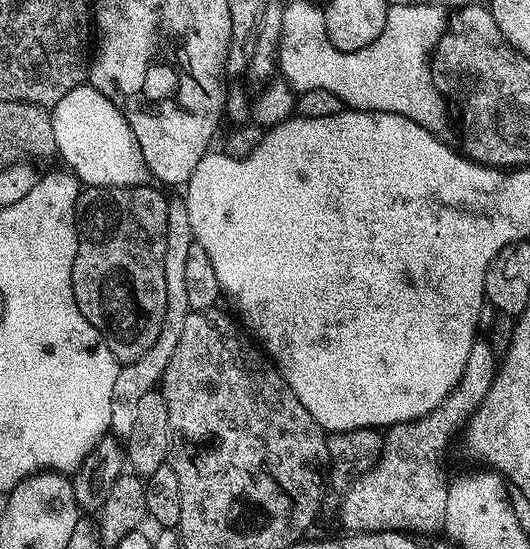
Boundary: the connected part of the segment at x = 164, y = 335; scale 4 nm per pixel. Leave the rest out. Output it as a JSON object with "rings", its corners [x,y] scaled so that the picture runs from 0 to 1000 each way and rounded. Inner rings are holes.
{"rings":[[[317,361],[315,444],[311,446],[311,534],[315,536],[311,585],[304,592],[304,607],[296,614],[289,636],[281,636],[281,643],[274,643],[274,650],[266,650],[258,659],[234,661],[226,667],[225,678],[221,679],[221,696],[213,699],[213,738],[209,740],[208,783],[211,794],[238,796],[243,789],[251,789],[251,767],[258,760],[258,730],[266,730],[266,723],[274,723],[274,716],[294,710],[296,699],[306,692],[311,672],[326,650],[326,636],[334,636],[334,621],[342,621],[342,599],[349,599],[349,577],[357,565],[353,557],[357,539],[349,534],[349,466],[357,463],[357,446],[364,441],[368,441],[368,426],[357,410],[357,381],[353,379],[351,361]]]}

